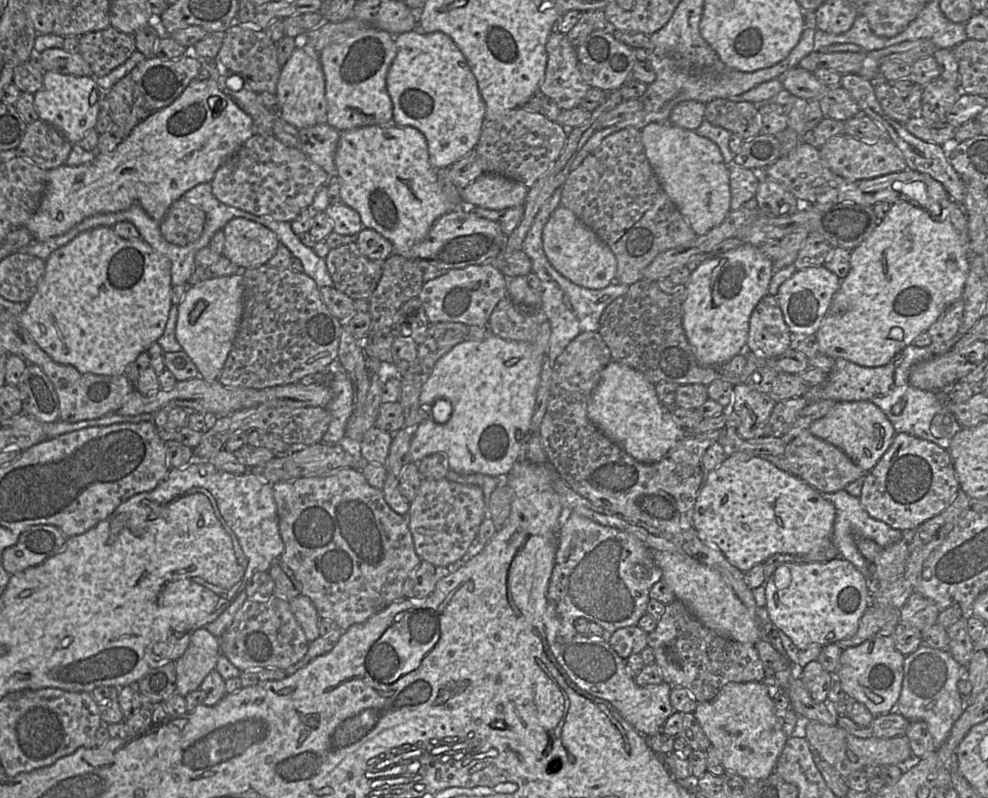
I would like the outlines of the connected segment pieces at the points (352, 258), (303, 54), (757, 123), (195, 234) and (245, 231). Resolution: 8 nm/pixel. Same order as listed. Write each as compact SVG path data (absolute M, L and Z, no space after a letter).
M357 243L342 244L331 249L324 259L334 287L353 300L370 299L381 279L385 261L367 258L360 252Z
M298 45L290 59L281 69L277 83L276 97L279 116L297 129L326 122L327 100L325 76L320 62L320 54L308 45Z
M714 99L706 104L705 119L712 125L741 136L744 140L761 133L761 115L758 104L751 102Z
M180 198L171 205L160 222L160 232L167 242L185 246L200 237L205 219L201 209Z
M243 217L227 222L223 233L223 255L241 269L253 269L267 264L280 245L272 230Z

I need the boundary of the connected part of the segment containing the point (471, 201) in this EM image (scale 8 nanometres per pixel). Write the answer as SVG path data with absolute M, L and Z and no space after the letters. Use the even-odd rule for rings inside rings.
M484 173L461 190L462 211L480 206L503 210L524 205L529 188L522 182L495 173Z

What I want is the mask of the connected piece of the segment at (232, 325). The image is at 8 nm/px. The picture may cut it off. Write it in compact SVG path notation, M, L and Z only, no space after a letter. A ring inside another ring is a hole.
M242 274L212 277L194 286L188 286L181 303L175 337L193 363L199 376L206 381L217 380L237 336L244 308Z

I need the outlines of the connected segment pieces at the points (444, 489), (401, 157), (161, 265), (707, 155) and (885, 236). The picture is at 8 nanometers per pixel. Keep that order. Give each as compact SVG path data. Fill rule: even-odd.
M447 478L423 479L417 497L410 503L407 521L419 557L436 568L445 568L463 558L475 542L479 527L487 516L481 488Z
M388 122L341 132L336 167L342 203L355 209L365 228L380 233L392 243L394 253L407 259L410 259L412 246L423 241L437 219L452 210L452 205L439 186L436 168L430 162L427 140L414 127Z
M100 226L79 233L70 242L50 254L45 260L44 273L37 285L35 294L28 301L26 309L18 316L14 316L14 318L35 343L56 363L71 365L82 374L118 376L123 375L128 365L135 362L140 353L147 351L163 335L172 306L171 289L171 263L168 258L157 253L140 237L126 240L117 236L113 227Z
M656 122L642 130L642 141L649 163L668 197L688 221L697 236L707 234L719 226L731 211L730 166L724 161L719 146L695 131L675 126L669 122Z
M900 201L891 204L886 216L884 216L884 218L879 222L878 226L874 229L871 235L851 252L850 271L848 275L842 279L840 288L832 297L831 305L821 323L821 326L815 334L819 341L820 353L832 358L844 358L864 367L878 367L886 365L903 348L913 344L913 341L917 336L926 332L929 327L942 315L948 306L962 298L969 269L969 236L968 242L966 242L949 218L939 221L926 209L908 201ZM907 238L910 238L913 242L913 246L910 250L903 248L903 242ZM839 307L845 307L847 312L845 314L840 313Z

